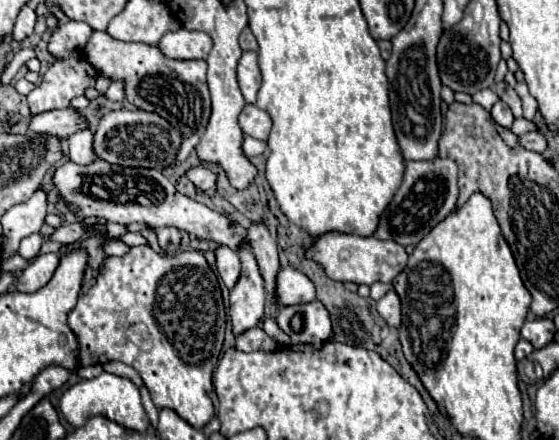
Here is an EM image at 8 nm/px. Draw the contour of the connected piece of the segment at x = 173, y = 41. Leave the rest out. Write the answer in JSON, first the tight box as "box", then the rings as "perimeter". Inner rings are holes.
{"box":[159,28,211,60],"perimeter":[[[179,28],[175,32],[167,32],[159,42],[159,50],[173,60],[193,60],[207,58],[211,52],[211,38],[205,32],[189,32]]]}

